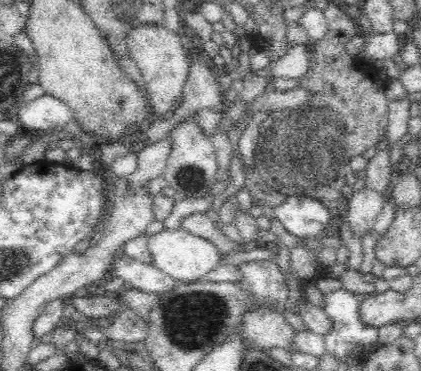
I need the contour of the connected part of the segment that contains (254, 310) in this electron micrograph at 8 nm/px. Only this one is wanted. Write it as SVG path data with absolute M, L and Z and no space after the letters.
M250 306L242 314L242 336L244 344L252 344L252 348L260 348L270 352L270 348L282 348L286 352L294 352L290 342L294 338L294 330L288 320L276 312L258 306Z

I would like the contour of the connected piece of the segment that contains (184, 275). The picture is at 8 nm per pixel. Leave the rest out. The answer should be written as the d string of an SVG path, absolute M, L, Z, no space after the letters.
M182 228L180 230L164 230L160 234L154 234L148 240L148 248L150 248L150 254L152 254L152 264L160 272L164 272L168 278L172 278L174 282L180 282L180 284L202 282L208 272L216 270L218 264L222 264L222 260L220 260L222 256L212 246L212 242L198 238L190 232L184 232Z

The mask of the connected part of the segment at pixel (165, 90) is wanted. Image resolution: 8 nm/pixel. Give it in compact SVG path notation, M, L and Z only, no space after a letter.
M142 26L130 32L130 50L132 50L132 62L138 64L146 80L152 114L160 118L168 110L170 112L180 110L180 106L184 104L184 86L188 82L192 66L192 52L184 48L180 36L168 30L166 26Z

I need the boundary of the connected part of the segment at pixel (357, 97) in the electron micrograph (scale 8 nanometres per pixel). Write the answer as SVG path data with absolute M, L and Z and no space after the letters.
M334 2L322 10L326 18L326 32L322 38L308 42L306 56L308 56L308 68L304 74L298 76L298 88L302 88L310 100L292 108L280 112L276 118L272 118L270 124L260 126L262 136L258 138L258 152L254 156L254 166L264 178L264 182L282 192L284 196L296 196L296 198L312 198L320 204L328 206L332 200L338 202L342 198L340 188L346 186L346 176L356 174L352 172L348 160L352 156L362 156L370 146L380 144L388 132L390 126L390 100L386 98L386 80L380 74L380 64L374 64L370 60L352 58L346 52L346 44L358 36L360 28L358 24L346 16L346 12L336 6Z

